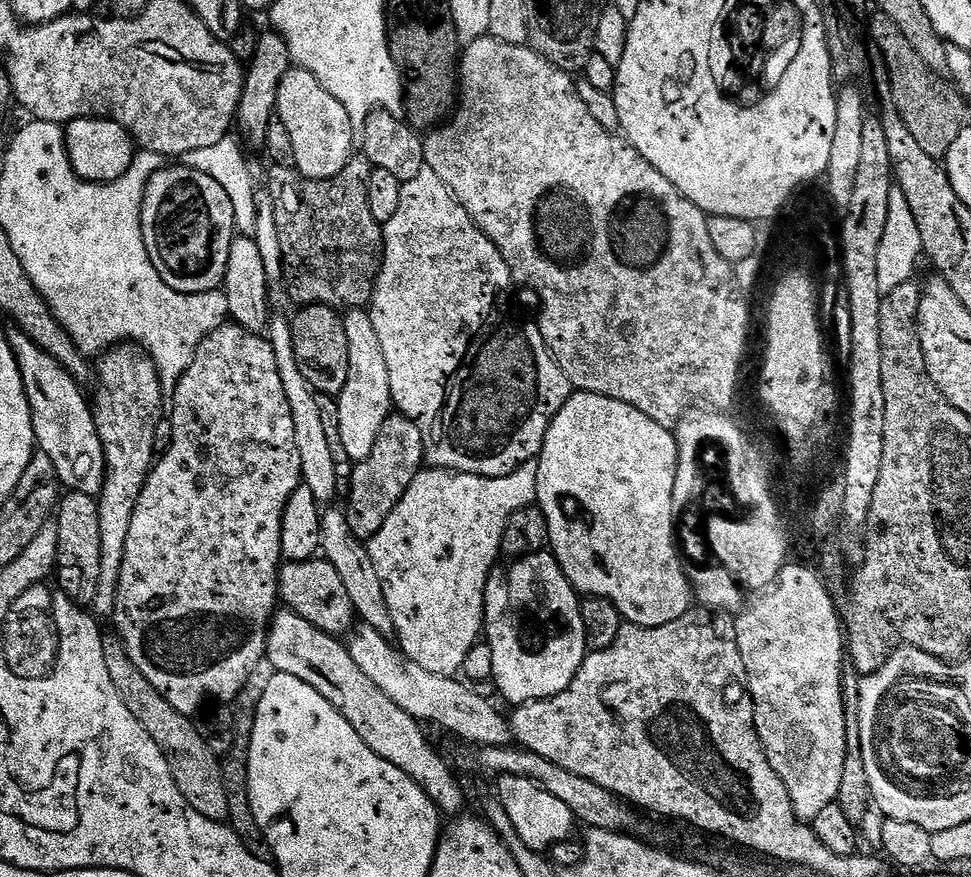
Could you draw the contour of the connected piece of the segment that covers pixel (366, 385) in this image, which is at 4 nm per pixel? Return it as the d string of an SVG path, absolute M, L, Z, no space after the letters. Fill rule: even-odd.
M352 310L343 317L346 337L349 342L349 378L346 386L338 395L338 418L342 418L342 447L350 454L353 462L370 458L374 442L378 439L378 430L382 422L393 415L394 405L390 394L390 373L386 370L386 354L378 342L378 333L374 330L371 311Z

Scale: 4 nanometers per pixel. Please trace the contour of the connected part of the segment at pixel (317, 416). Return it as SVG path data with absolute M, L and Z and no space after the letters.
M273 315L266 336L272 342L274 358L278 362L278 374L282 374L282 386L286 390L286 402L290 402L290 414L294 414L294 438L296 453L302 457L303 487L314 490L317 502L332 500L336 496L336 487L341 487L342 481L336 476L334 457L330 454L330 442L326 439L326 430L322 427L322 413L318 410L316 392L303 377L299 362L295 358L289 317Z

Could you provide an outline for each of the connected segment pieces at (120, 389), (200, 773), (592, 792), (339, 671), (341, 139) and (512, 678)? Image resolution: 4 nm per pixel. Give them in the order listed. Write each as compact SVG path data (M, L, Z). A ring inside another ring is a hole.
M125 342L116 345L115 348L108 349L107 352L103 353L99 357L98 363L100 365L95 365L94 368L94 380L95 383L100 383L96 388L96 400L94 396L94 403L92 404L92 417L96 423L96 429L98 430L98 438L102 438L102 450L104 451L104 485L100 491L98 497L98 503L100 509L98 510L98 530L102 537L102 578L98 578L98 594L94 594L94 602L90 606L91 613L96 617L97 621L108 622L115 619L118 594L118 582L120 581L120 575L122 574L122 562L126 558L126 538L130 535L130 522L134 519L134 506L138 506L138 498L142 494L142 490L146 486L148 481L148 475L152 473L154 467L154 461L157 459L157 454L154 450L154 436L155 431L158 427L158 422L161 417L165 415L166 412L166 390L160 385L160 375L156 372L156 363L148 356L147 352L143 348L131 343Z
M115 635L104 636L104 657L106 658L106 670L110 673L110 679L122 694L122 702L126 702L130 714L146 726L146 734L158 742L162 754L168 760L172 768L174 782L178 782L178 790L182 790L182 798L198 810L206 818L217 822L228 819L226 787L223 785L223 770L221 768L221 757L211 752L210 746L204 741L204 732L192 725L189 717L178 714L150 682L146 682L142 670L130 662L130 654L126 654L124 644Z
M490 746L481 747L476 756L476 764L491 778L502 776L517 776L518 778L530 778L538 786L550 790L554 798L559 798L565 806L570 806L573 817L584 823L585 829L597 828L607 832L622 832L625 834L635 833L640 820L635 816L637 813L620 797L610 790L598 786L598 782L590 782L590 778L578 778L578 774L570 774L570 770L562 770L562 766L554 766L542 754L534 754L529 748L521 746Z
M280 610L272 617L272 626L268 630L266 657L270 662L274 662L277 672L294 674L294 678L302 678L306 686L314 686L314 690L318 690L318 694L322 694L322 698L333 704L346 718L346 722L350 722L354 730L358 730L358 738L362 738L362 742L366 742L366 746L370 746L370 750L374 750L378 758L386 758L386 762L398 766L398 770L405 772L435 802L445 817L455 818L461 815L465 811L464 788L456 781L451 766L436 753L435 746L428 741L428 736L424 733L425 725L410 714L406 714L406 710L402 710L398 702L386 698L386 694L382 694L382 690L378 690L378 686L374 686L374 682L370 682L370 678L366 678L366 674L358 670L354 658L350 658L347 647L340 643L337 637L328 636L322 630L310 626L310 622L306 622L306 618L302 618L297 612Z
M293 66L282 78L278 86L276 115L290 133L296 159L295 169L306 178L334 178L352 159L354 133L350 126L350 114L346 114L342 102L338 102L338 98L334 98L326 86L322 86L322 82L318 82L318 78L304 68Z
M551 551L529 552L511 561L509 568L497 567L488 577L484 595L484 631L486 642L494 654L492 680L496 688L512 706L529 704L535 700L554 698L578 674L589 651L586 630L582 626L581 597L569 582Z

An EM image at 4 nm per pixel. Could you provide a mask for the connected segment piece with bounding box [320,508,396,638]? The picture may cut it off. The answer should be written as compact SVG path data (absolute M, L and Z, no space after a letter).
M336 508L323 513L320 517L320 547L323 559L329 560L338 570L338 578L346 586L350 600L354 602L356 615L367 627L378 630L378 634L389 638L395 637L394 618L390 616L390 606L386 606L386 594L382 590L382 581L378 578L378 570L374 570L374 562L370 558L367 547L350 530L347 515Z

